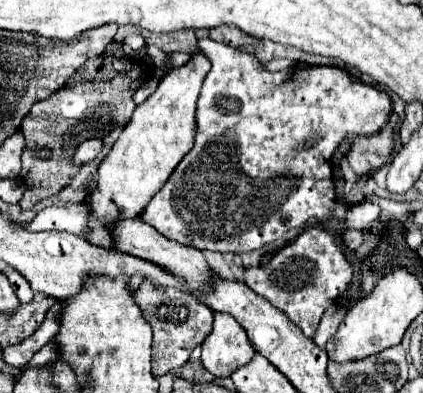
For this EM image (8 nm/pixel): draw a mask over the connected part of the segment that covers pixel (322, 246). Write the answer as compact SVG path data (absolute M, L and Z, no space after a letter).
M371 202L351 204L347 208L347 218L337 232L323 230L319 226L303 230L297 240L281 248L269 264L253 266L245 270L245 284L265 296L275 308L287 312L287 316L303 330L305 336L313 338L315 330L319 328L319 320L327 306L331 306L339 294L343 294L353 278L351 266L343 254L343 238L347 230L363 230L371 220L379 216L379 206Z

